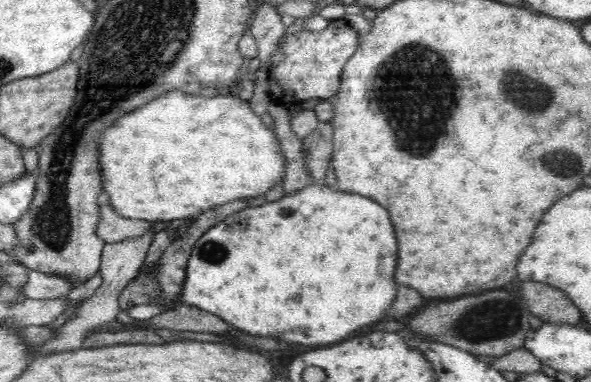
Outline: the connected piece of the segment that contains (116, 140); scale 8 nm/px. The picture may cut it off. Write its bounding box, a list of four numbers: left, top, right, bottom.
[101,91,287,221]

